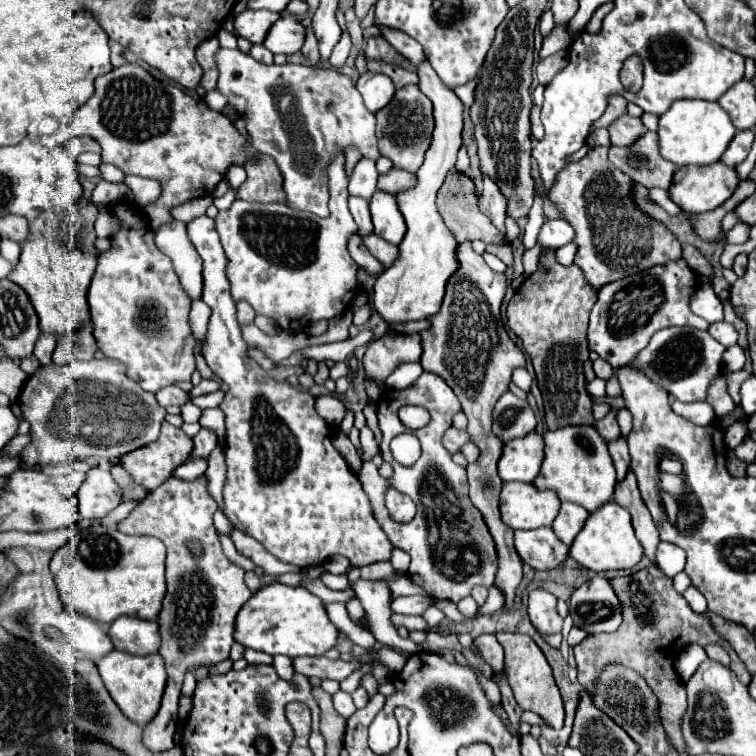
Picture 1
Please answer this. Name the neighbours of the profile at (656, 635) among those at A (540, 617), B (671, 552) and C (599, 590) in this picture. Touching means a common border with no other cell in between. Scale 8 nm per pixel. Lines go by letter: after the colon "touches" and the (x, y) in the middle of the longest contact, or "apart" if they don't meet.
A: apart
B: touches (661, 571)
C: touches (622, 610)

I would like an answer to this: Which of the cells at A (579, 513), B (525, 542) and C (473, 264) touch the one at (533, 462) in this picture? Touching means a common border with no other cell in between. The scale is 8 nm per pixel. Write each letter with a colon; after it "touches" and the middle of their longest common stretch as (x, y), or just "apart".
A: apart
B: apart
C: touches (497, 465)

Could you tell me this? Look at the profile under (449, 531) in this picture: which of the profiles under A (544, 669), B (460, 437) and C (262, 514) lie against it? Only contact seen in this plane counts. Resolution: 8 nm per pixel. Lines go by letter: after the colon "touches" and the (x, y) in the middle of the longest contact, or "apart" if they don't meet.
A: apart
B: touches (443, 443)
C: touches (374, 514)

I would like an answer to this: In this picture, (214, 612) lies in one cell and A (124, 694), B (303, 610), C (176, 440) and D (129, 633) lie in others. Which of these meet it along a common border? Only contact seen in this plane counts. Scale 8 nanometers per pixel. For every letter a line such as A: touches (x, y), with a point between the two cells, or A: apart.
A: touches (164, 688)
B: touches (237, 615)
C: touches (160, 484)
D: touches (158, 635)

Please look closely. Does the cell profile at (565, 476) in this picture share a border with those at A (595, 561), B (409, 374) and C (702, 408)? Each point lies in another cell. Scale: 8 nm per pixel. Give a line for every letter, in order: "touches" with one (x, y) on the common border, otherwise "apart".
A: touches (601, 505)
B: apart
C: apart

